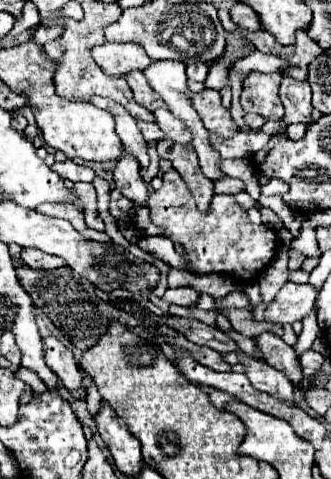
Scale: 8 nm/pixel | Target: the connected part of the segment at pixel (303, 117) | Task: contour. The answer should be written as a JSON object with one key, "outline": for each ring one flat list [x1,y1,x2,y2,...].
{"outline":[[287,77,281,83,279,95,285,105,285,117,281,123,263,125,261,131,265,131,267,135,279,135,279,133,285,133,283,129,289,127,291,123,311,125,315,121,313,119,313,105,311,105,311,87,307,81,301,83,293,77]]}

